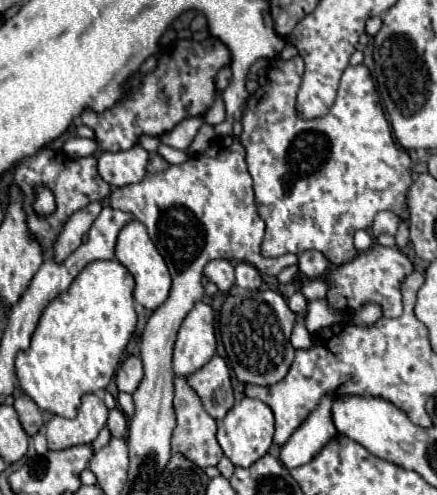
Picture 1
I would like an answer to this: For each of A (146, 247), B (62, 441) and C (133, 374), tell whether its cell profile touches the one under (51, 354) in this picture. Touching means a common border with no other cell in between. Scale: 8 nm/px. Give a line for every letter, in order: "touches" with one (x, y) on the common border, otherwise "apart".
A: touches (133, 278)
B: touches (77, 409)
C: touches (117, 367)

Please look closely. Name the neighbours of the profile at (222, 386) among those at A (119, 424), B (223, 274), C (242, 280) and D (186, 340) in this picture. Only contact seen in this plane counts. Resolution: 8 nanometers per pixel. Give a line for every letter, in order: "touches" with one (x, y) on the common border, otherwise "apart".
A: apart
B: apart
C: apart
D: touches (201, 366)

